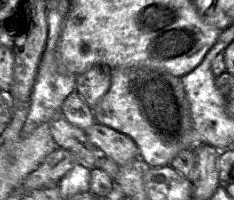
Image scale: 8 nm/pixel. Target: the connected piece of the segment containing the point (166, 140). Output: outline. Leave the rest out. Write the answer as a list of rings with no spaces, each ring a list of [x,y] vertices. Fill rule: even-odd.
[[[122,67],[111,70],[111,86],[93,112],[96,122],[129,136],[149,167],[169,165],[181,150],[195,151],[199,146],[181,77],[161,69]]]

